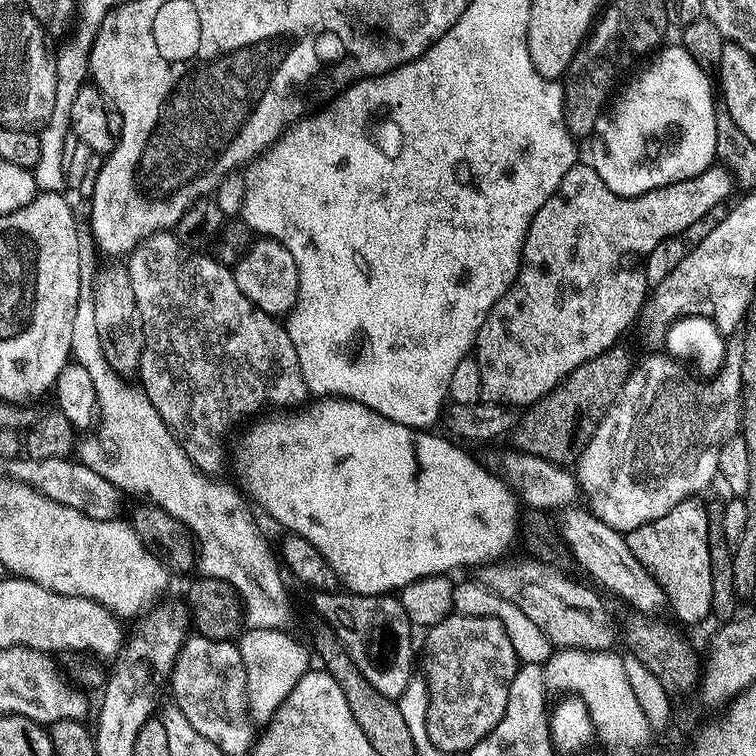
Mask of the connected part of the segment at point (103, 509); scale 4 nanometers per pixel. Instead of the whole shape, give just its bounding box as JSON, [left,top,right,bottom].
[2,456,122,521]

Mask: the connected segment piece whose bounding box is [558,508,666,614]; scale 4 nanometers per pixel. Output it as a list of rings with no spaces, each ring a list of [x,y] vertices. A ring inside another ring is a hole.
[[[578,509],[565,511],[564,521],[559,521],[558,527],[561,536],[572,551],[573,561],[578,568],[580,564],[581,570],[589,576],[587,579],[597,580],[592,582],[599,585],[605,593],[613,592],[618,599],[625,600],[636,614],[656,612],[660,607],[663,609],[666,601],[662,586],[658,586],[658,582],[648,573],[646,566],[642,566],[642,562],[638,562],[638,558],[630,554],[627,539],[610,526],[606,526],[606,522],[602,522],[589,511],[582,512]]]

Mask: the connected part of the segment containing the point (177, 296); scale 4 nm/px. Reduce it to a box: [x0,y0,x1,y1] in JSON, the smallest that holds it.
[126,231,310,477]

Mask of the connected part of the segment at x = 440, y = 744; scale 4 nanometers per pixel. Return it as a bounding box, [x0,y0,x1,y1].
[422,614,518,754]

